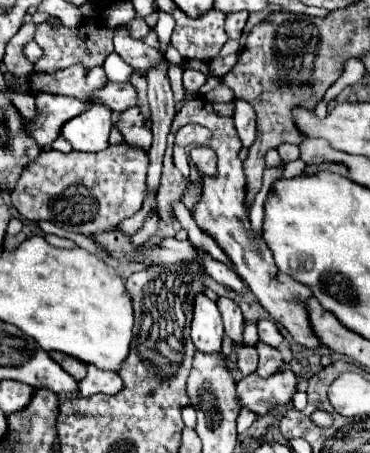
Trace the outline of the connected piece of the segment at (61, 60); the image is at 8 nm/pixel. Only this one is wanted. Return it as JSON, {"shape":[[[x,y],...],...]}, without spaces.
{"shape":[[[84,22],[78,30],[68,30],[64,26],[60,26],[60,30],[56,30],[48,24],[38,24],[34,42],[44,50],[42,58],[34,64],[36,72],[52,74],[52,72],[72,66],[76,62],[82,62],[86,68],[92,68],[92,66],[102,66],[104,58],[112,52],[112,30],[98,26],[98,22],[90,22],[90,24]]]}

